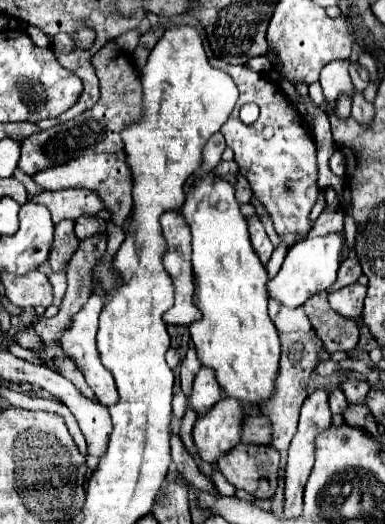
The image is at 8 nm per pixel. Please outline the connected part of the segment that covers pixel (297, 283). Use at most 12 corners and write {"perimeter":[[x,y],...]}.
{"perimeter":[[343,236],[289,248],[269,294],[303,306],[337,278]]}

